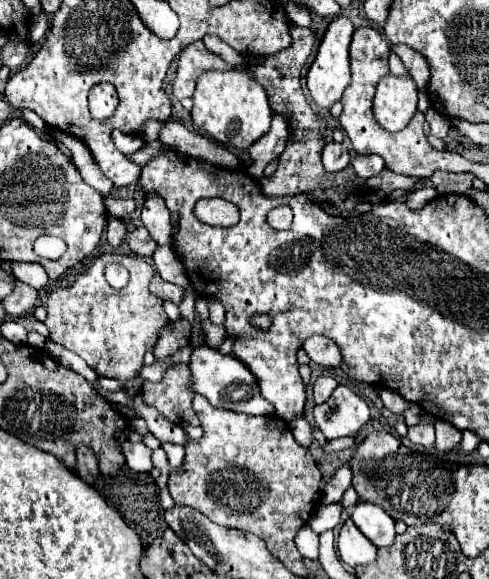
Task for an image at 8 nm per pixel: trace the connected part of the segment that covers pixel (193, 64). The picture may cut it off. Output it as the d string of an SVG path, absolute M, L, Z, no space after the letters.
M196 41L183 49L178 60L174 85L172 85L174 97L176 99L192 97L198 75L202 71L208 71L208 69L220 71L220 69L232 69L232 65L228 65L222 57L208 51L202 41Z

